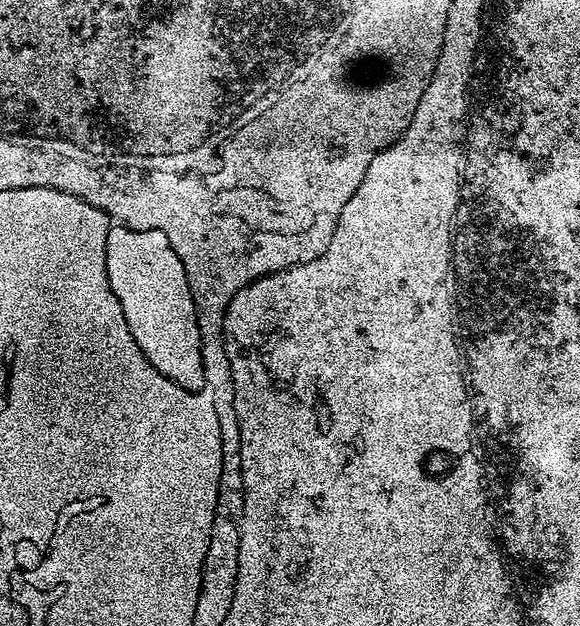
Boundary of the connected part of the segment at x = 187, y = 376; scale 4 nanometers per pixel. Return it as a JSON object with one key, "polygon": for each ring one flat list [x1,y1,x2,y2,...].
{"polygon":[[121,224,111,225,106,238,106,268,112,293,118,298,119,305,122,306,122,312,126,317,126,324,130,327,130,332,134,336,135,342,138,343,139,349,146,355,150,364,154,366,157,375,170,378,176,385,182,386,187,392,203,391,207,387,207,384,205,382,205,368,201,356,201,332,198,330,197,324,196,299,190,294,189,280,186,278,185,267,182,266,178,254,174,253,166,234,160,230,128,228]]}

